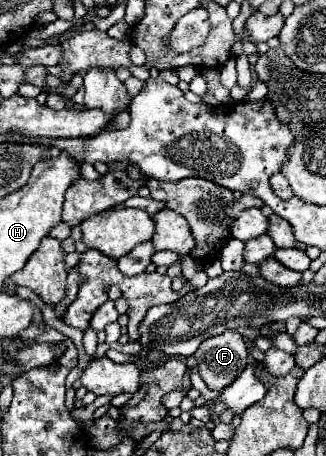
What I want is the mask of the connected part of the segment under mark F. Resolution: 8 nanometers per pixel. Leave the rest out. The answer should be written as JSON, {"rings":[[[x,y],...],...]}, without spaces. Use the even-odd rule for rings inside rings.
{"rings":[[[227,330],[207,338],[195,352],[197,368],[211,390],[227,388],[247,366],[247,344],[241,334]]]}

